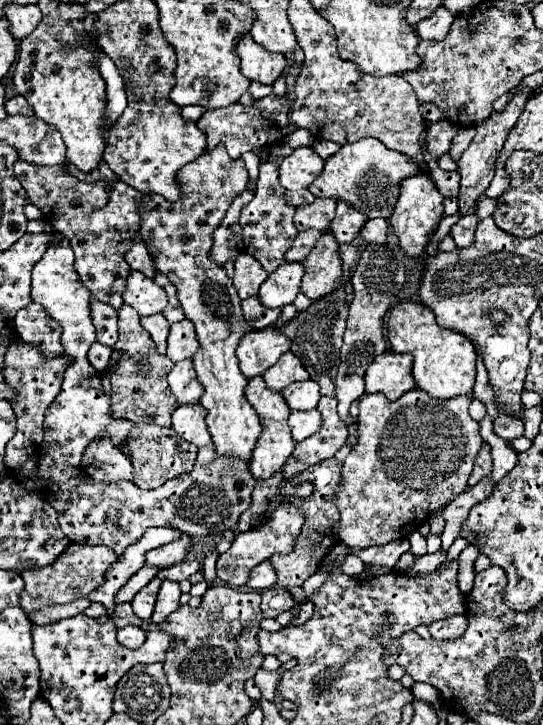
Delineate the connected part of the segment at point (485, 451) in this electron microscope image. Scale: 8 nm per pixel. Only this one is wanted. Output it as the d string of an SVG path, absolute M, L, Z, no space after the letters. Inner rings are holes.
M483 443L483 447L475 459L475 465L473 465L473 473L469 477L469 487L477 485L489 473L491 473L491 447L489 447L489 443Z

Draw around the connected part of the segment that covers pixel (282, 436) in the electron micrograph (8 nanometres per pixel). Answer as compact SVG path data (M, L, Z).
M255 377L255 379L249 381L249 385L245 389L245 397L251 403L251 407L257 411L257 415L261 419L261 427L263 427L263 433L261 433L255 449L253 449L249 469L251 469L251 475L255 479L267 479L283 467L283 463L287 461L287 457L291 455L291 451L295 447L295 441L293 441L293 437L289 433L289 427L287 427L287 415L291 413L291 409L287 407L281 393L271 391L271 389L265 387L263 377Z

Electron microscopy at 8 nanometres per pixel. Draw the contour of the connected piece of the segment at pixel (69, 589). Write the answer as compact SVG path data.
M71 543L51 567L31 567L21 573L25 581L25 589L21 591L21 607L27 615L47 607L47 605L65 605L69 601L89 597L91 591L95 591L99 585L105 583L107 573L107 547L91 547L91 545L79 545Z

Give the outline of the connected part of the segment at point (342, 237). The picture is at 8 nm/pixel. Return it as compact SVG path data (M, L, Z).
M337 201L337 213L331 221L331 231L337 239L337 243L349 243L353 241L361 227L365 225L367 217L361 215L361 211L355 211L355 207L347 207L347 203Z

